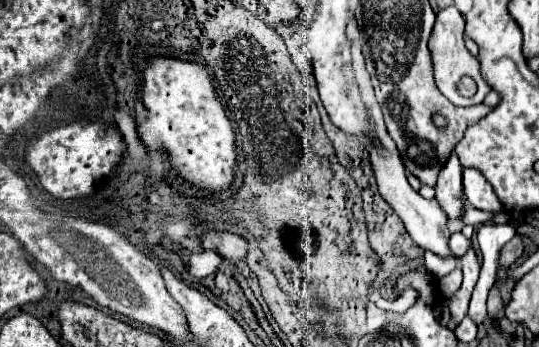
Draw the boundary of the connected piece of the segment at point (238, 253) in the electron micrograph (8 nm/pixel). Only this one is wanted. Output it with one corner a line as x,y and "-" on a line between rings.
207,232
201,240
205,250
217,252
223,260
239,262
247,256
247,242
241,236
229,232

